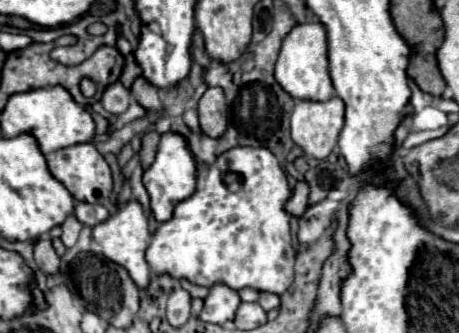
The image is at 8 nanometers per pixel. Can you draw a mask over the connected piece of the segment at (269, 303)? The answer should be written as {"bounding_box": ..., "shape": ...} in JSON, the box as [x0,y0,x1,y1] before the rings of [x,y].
{"bounding_box":[259,293,281,311],"shape":[[[261,293],[259,305],[261,305],[265,311],[271,311],[271,309],[275,309],[275,307],[281,305],[281,297],[275,295],[275,293]]]}

